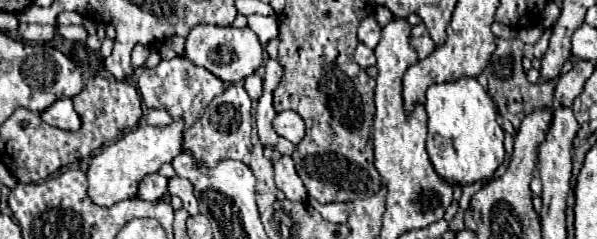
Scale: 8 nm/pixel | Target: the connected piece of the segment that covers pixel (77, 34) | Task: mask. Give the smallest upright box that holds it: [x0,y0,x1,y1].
[58,26,88,40]

